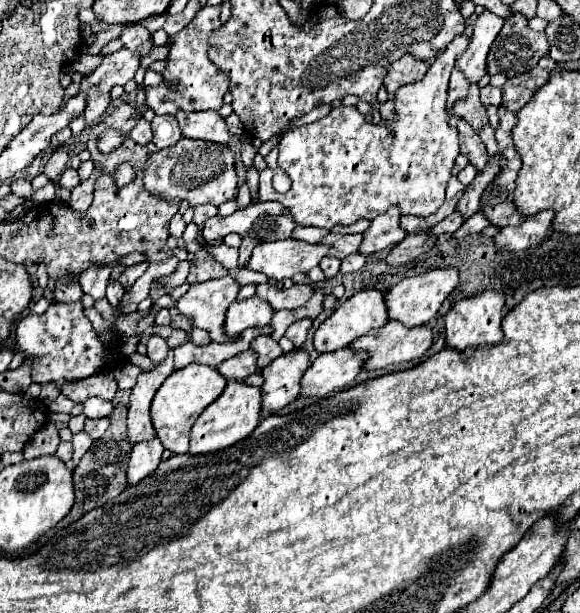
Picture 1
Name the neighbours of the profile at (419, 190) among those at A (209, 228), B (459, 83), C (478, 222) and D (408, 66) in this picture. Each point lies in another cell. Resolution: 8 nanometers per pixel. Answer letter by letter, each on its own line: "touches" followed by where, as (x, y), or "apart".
A: touches (279, 205)
B: touches (448, 87)
C: apart
D: touches (414, 82)

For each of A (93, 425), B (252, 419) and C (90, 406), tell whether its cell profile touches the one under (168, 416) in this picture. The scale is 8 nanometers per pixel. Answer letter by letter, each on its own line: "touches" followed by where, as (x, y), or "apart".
A: apart
B: touches (202, 413)
C: apart

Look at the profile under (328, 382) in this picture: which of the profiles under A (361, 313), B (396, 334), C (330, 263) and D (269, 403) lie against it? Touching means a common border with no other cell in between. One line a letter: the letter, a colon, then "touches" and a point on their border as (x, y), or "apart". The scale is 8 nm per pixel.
A: touches (334, 350)
B: touches (361, 349)
C: apart
D: touches (301, 378)

